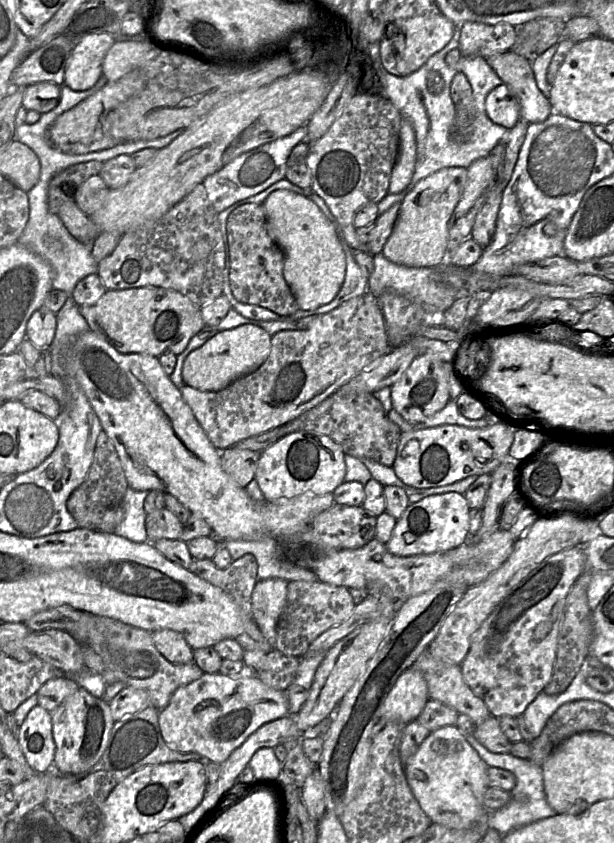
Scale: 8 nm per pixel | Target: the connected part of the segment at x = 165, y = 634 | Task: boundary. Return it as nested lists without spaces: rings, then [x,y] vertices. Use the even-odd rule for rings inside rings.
[[[162,629],[152,632],[152,639],[156,649],[169,662],[173,664],[193,662],[193,650],[181,634]]]

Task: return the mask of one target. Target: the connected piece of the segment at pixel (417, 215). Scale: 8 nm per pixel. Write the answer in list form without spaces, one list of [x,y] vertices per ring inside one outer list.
[[[465,167],[443,168],[421,179],[401,202],[394,230],[381,253],[391,262],[409,267],[430,268],[445,262],[448,223],[466,180]]]

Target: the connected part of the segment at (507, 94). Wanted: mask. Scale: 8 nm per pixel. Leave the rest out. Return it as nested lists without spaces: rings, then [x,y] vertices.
[[[501,83],[492,89],[485,99],[488,117],[495,124],[507,129],[512,128],[520,120],[520,106],[510,88]]]

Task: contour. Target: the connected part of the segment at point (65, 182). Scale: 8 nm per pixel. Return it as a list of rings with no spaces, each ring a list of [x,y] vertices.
[[[89,161],[72,165],[56,174],[48,187],[49,211],[58,214],[63,204],[75,201],[78,187],[91,176],[99,175],[102,167],[100,161]]]

